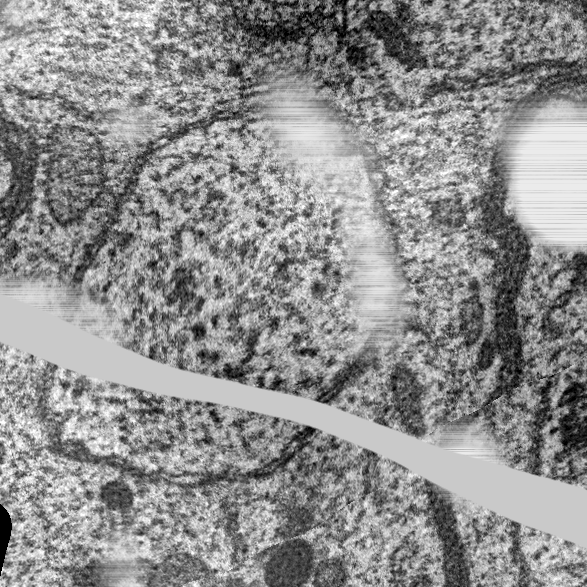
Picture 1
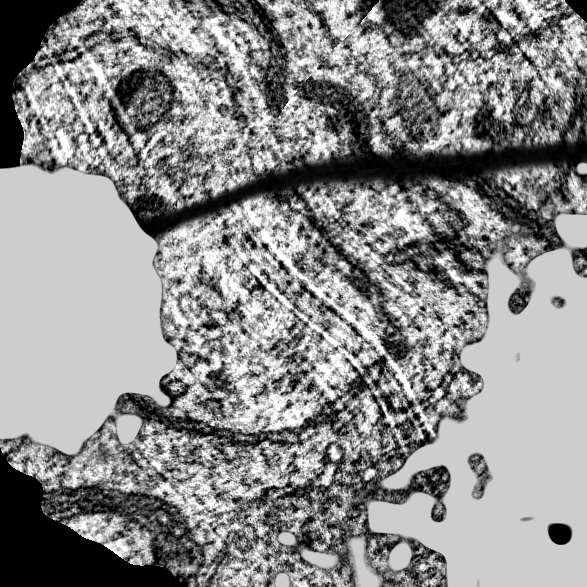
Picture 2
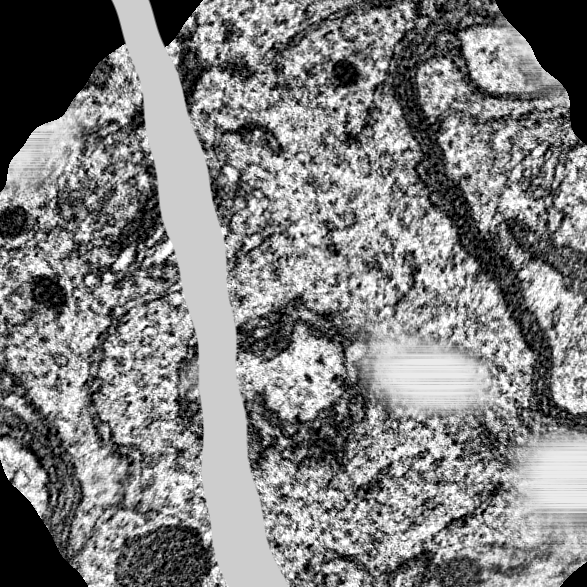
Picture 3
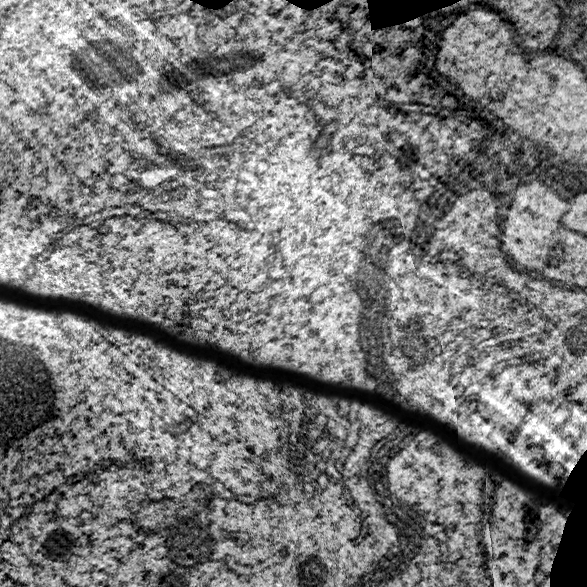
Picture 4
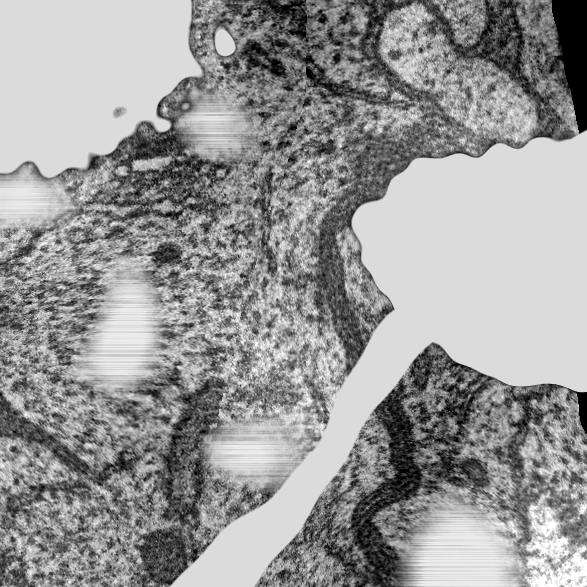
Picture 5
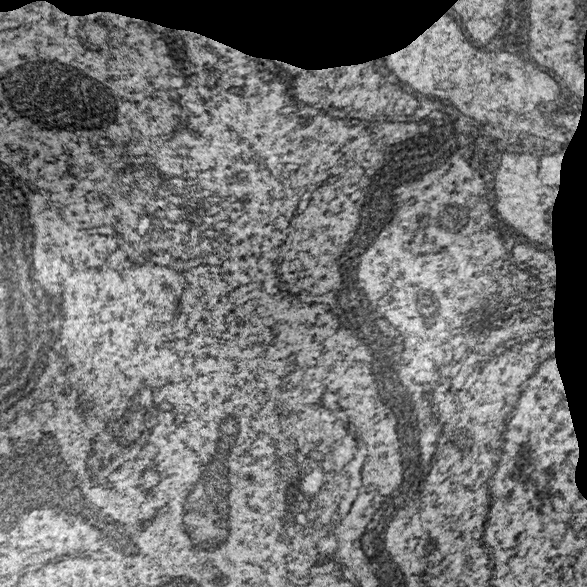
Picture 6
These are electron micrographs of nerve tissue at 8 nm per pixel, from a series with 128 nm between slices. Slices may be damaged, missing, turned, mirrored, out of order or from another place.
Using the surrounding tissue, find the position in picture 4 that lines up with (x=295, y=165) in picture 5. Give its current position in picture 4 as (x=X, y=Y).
(x=333, y=167)

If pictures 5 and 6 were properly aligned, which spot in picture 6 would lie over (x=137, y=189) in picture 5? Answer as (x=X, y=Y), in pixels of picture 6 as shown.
(x=156, y=221)

